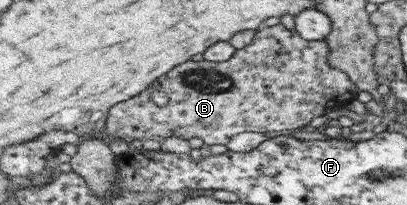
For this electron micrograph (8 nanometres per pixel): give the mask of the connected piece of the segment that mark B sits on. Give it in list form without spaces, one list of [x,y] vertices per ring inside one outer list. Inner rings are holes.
[[[283,22],[274,26],[261,26],[256,30],[250,44],[236,50],[231,60],[217,62],[203,59],[184,62],[159,77],[159,80],[141,94],[115,104],[105,118],[105,130],[109,139],[161,140],[176,136],[185,139],[200,138],[207,145],[227,145],[233,137],[243,133],[289,133],[311,124],[311,120],[327,114],[333,108],[343,107],[347,100],[360,94],[349,74],[341,68],[333,68],[329,57],[330,47],[327,40],[307,40],[296,30],[287,28]],[[153,90],[161,90],[167,94],[168,102],[165,107],[159,107],[151,100]]]

